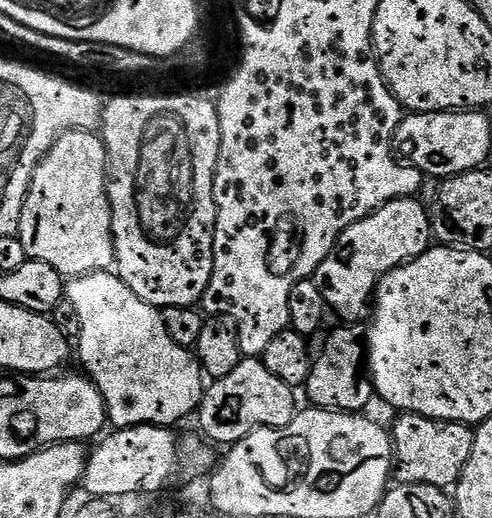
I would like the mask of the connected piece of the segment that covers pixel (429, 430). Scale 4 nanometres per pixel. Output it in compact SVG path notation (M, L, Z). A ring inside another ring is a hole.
M401 413L397 418L400 419L390 426L395 481L406 486L455 487L470 460L476 439L475 429L463 422L439 422L421 414Z

